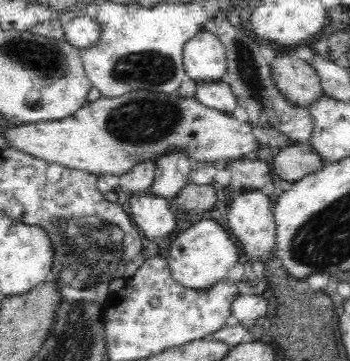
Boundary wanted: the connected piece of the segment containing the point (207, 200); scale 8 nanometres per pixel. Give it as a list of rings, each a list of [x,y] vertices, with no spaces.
[[[188,181],[174,198],[174,203],[180,210],[196,215],[210,209],[216,201],[216,190],[211,184],[198,185]]]

